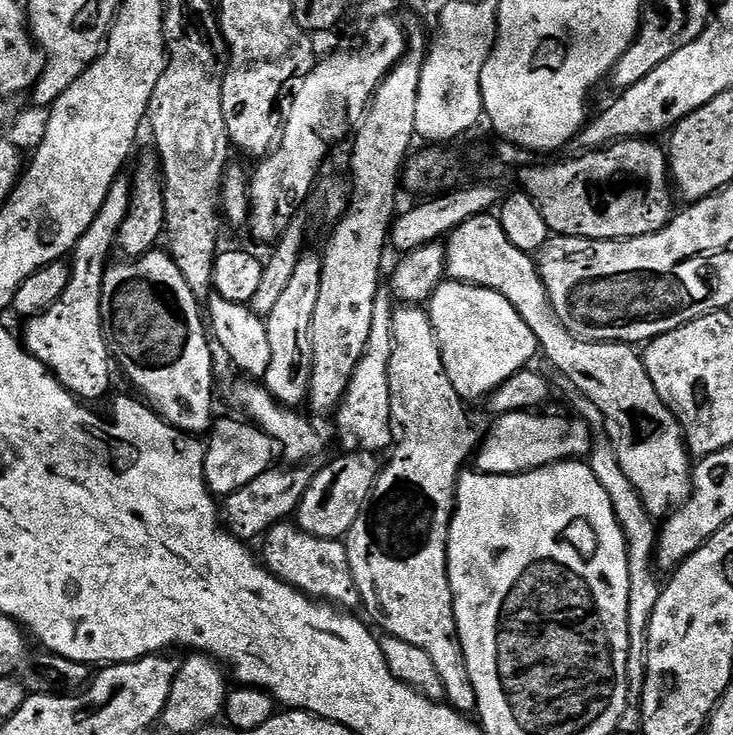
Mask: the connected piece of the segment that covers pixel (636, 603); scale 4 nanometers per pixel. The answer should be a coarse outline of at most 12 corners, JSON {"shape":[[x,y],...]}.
{"shape":[[611,443],[590,453],[626,538],[628,682],[644,682],[650,618],[662,591],[658,524]]}

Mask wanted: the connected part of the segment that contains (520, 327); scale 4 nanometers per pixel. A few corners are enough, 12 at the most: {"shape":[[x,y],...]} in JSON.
{"shape":[[445,279],[426,307],[450,386],[487,397],[538,356],[494,290]]}

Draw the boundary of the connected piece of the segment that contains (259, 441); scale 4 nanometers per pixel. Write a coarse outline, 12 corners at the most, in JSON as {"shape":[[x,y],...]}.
{"shape":[[217,419],[204,476],[220,498],[274,464],[278,452],[247,419]]}

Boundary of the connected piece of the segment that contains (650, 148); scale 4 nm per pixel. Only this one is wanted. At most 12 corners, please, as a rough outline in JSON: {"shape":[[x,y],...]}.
{"shape":[[617,140],[520,172],[548,232],[629,240],[674,215],[665,149]]}

